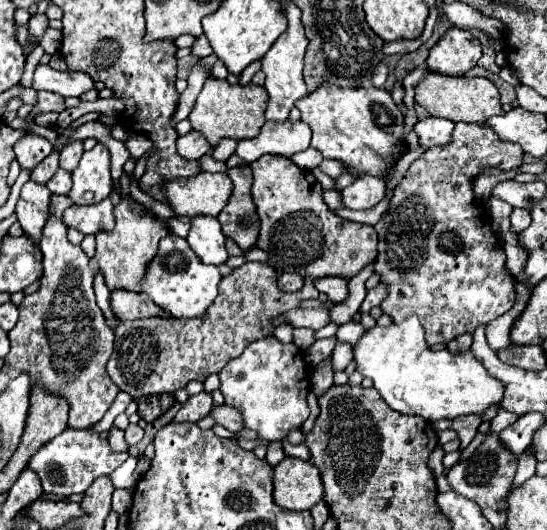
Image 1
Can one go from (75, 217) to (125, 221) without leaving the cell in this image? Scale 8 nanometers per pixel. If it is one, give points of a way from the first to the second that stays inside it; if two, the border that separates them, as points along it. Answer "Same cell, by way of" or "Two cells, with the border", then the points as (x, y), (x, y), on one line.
Two cells, with the border (95, 235), (101, 231), (112, 231), (114, 229), (115, 218), (113, 213), (113, 205)

